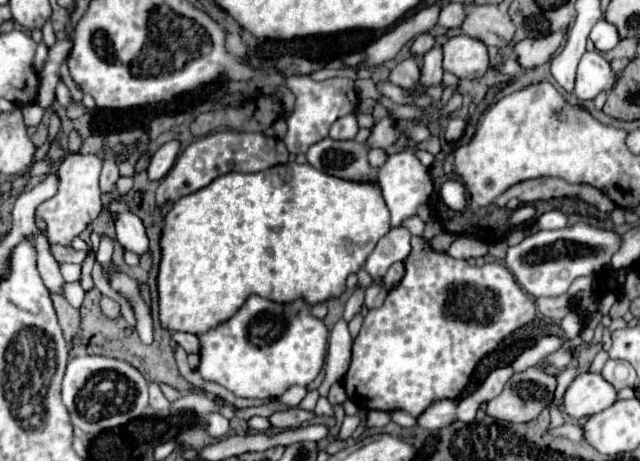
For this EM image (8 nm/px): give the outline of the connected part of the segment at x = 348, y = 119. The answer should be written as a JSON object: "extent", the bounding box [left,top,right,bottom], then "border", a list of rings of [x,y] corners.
{"extent":[330,113,358,139],"border":[[[354,113],[336,119],[336,123],[330,127],[330,137],[332,139],[354,139],[356,133],[358,133],[358,123],[356,123]]]}

